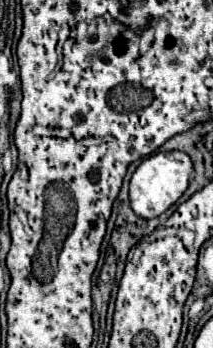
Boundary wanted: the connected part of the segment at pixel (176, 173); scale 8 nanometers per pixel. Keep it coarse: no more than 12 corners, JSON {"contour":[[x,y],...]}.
{"contour":[[183,151],[143,159],[129,205],[143,219],[165,213],[187,189],[193,163]]}

